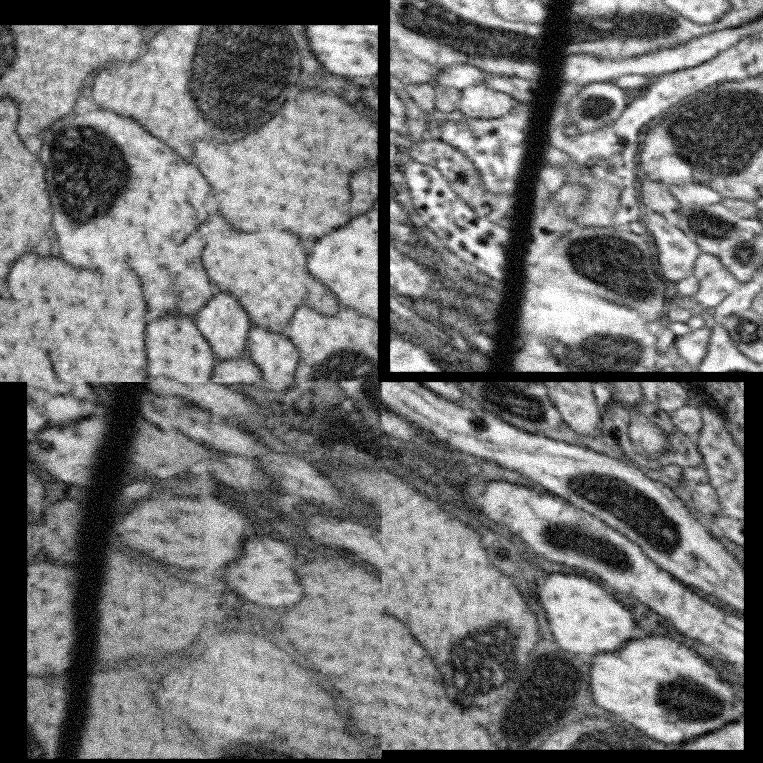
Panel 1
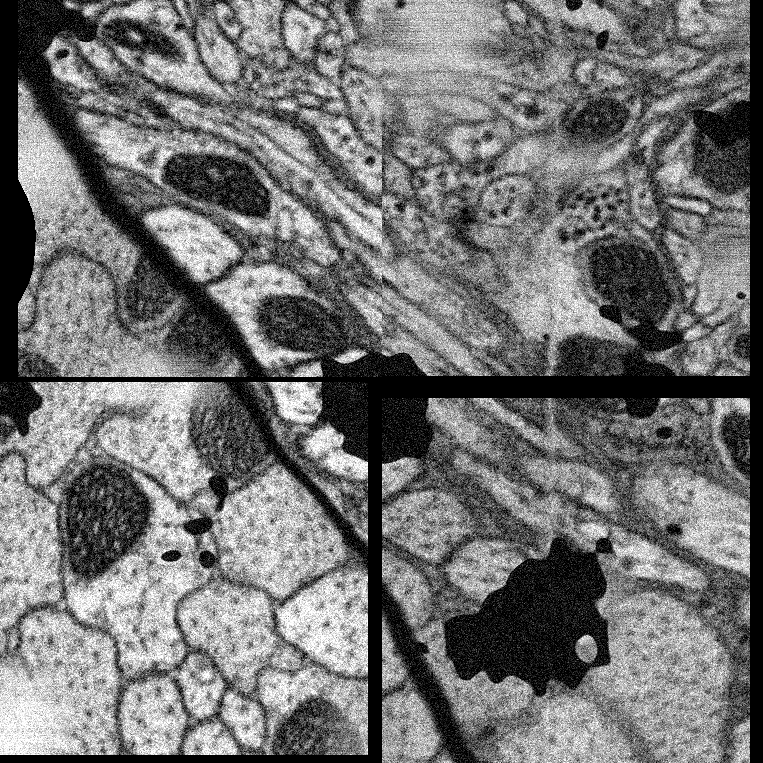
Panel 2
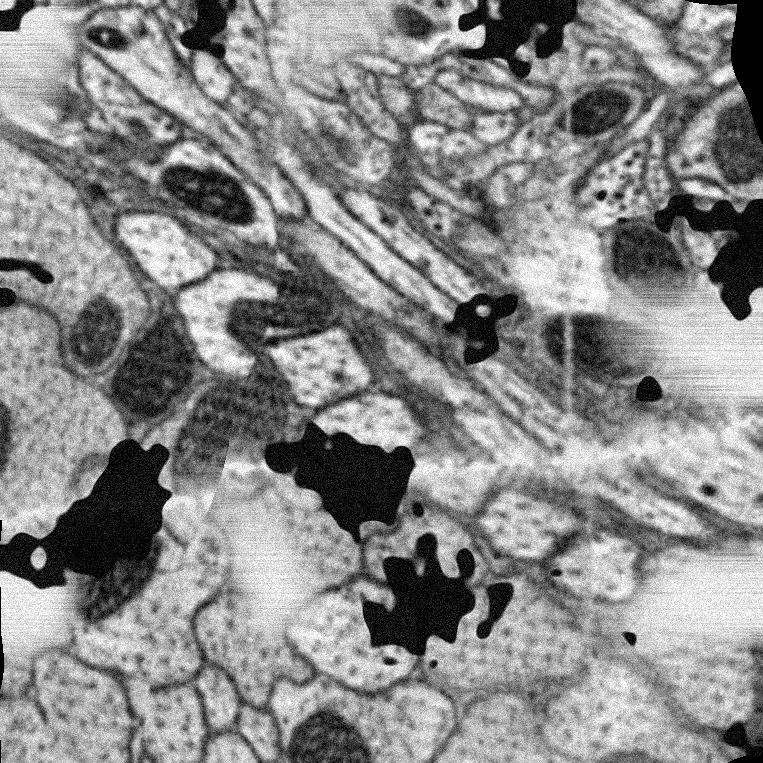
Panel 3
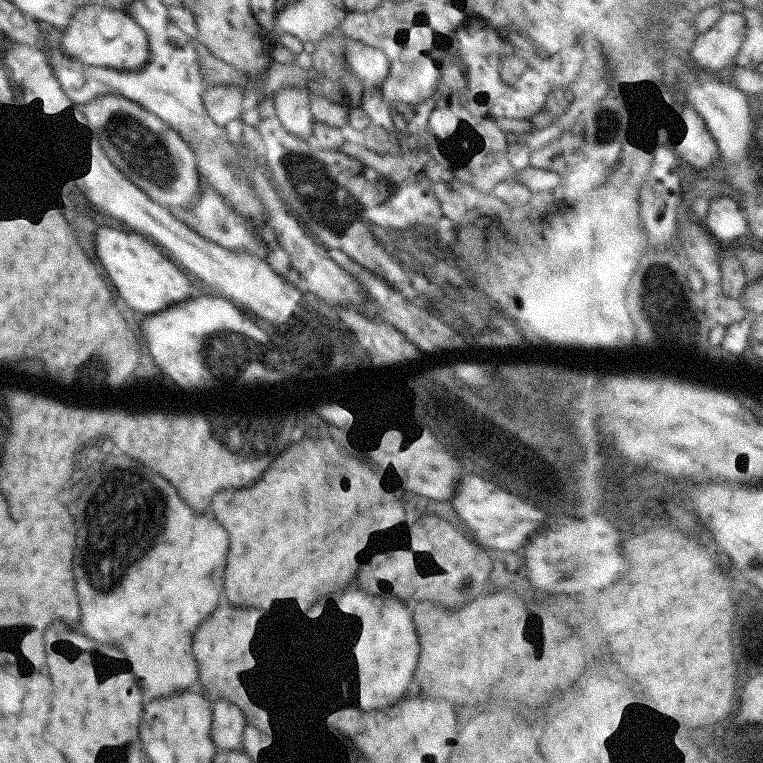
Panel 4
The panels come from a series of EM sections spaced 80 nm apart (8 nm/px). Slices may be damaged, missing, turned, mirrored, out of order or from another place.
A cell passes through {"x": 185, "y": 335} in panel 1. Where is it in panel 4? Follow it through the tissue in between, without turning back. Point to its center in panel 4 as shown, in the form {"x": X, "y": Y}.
{"x": 175, "y": 732}

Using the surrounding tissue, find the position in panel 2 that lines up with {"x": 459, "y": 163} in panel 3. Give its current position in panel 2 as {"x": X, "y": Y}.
{"x": 444, "y": 178}

